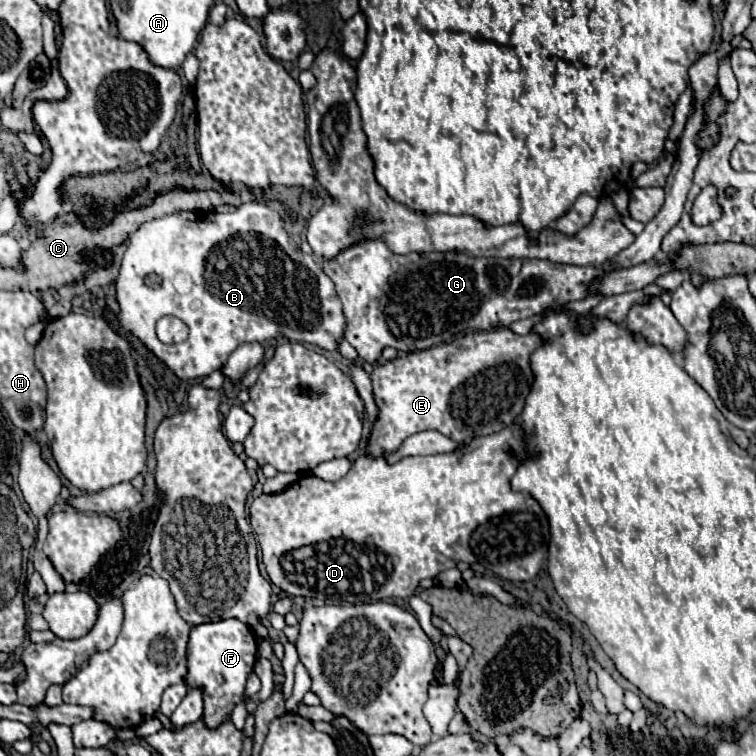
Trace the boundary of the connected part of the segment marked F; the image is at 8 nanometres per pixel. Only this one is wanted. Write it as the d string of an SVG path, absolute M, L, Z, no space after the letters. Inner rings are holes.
M235 618L201 624L191 630L185 686L203 688L205 722L209 728L215 728L223 720L227 720L235 704L241 700L247 676L251 674L253 664L255 664L255 654L257 654L257 642L255 642L253 630ZM215 696L229 696L227 704L215 706Z

